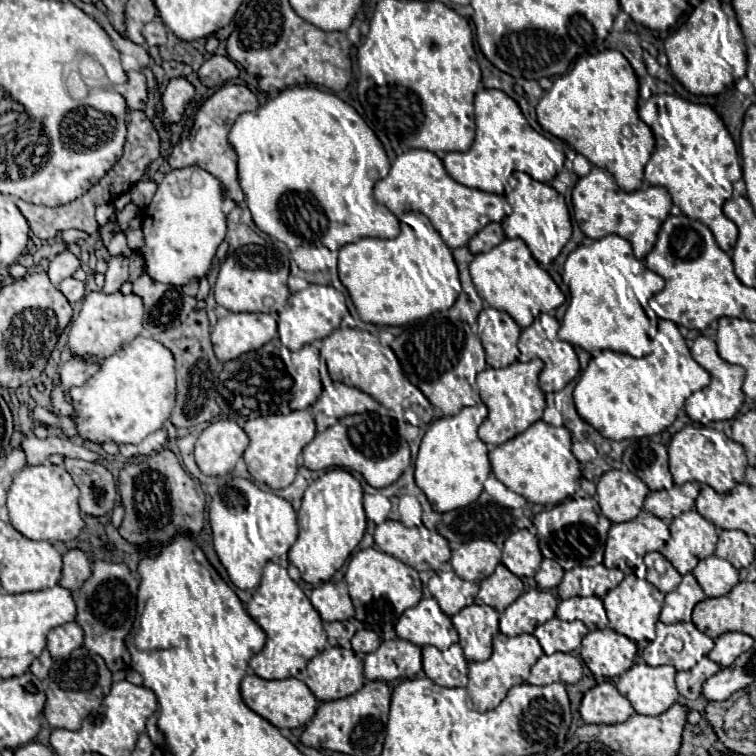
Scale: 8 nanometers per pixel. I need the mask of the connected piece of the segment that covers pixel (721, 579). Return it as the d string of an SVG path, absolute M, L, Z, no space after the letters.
M708 556L700 560L692 574L696 576L704 594L710 598L724 596L732 590L732 586L738 584L738 570L728 560L722 560L718 556Z

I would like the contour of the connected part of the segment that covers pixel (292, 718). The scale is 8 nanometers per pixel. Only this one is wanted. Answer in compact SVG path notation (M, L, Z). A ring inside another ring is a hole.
M248 674L242 680L242 698L244 702L262 718L272 722L276 728L298 728L304 726L316 712L318 700L308 690L308 686L302 680L296 678L284 678L284 680L264 680L256 674Z

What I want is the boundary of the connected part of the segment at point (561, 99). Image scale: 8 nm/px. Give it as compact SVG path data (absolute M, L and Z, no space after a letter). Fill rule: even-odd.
M604 50L578 58L566 74L558 76L552 90L540 98L536 114L546 132L568 140L594 166L606 168L624 192L634 192L642 186L644 166L654 150L652 130L638 118L638 98L638 78L630 62L618 50Z

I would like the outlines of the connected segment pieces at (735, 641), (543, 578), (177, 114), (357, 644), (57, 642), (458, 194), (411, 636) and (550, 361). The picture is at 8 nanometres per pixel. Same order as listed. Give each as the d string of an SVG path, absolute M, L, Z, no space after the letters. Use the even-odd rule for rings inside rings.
M726 632L720 638L716 638L716 644L708 658L712 658L718 666L730 666L740 654L750 650L754 640L748 634L740 632Z
M542 560L542 568L536 574L536 584L542 590L550 590L560 584L562 576L564 576L564 570L556 560Z
M172 78L162 92L162 104L164 104L164 122L174 124L182 118L188 102L194 98L194 86L184 78Z
M358 630L352 638L352 648L358 654L368 654L380 646L380 636L372 630Z
M76 622L56 626L48 634L48 650L54 660L66 658L72 650L82 646L82 628Z
M408 150L400 154L392 162L390 174L376 182L374 198L396 216L404 212L422 212L452 250L466 246L488 222L502 222L502 218L512 213L512 210L504 210L504 196L468 188L452 180L444 170L442 160L428 150Z
M422 598L414 608L408 608L396 622L396 634L416 646L430 644L438 650L458 642L458 632L434 598Z
M544 313L536 318L528 328L524 328L524 332L522 332L522 336L520 336L518 342L520 361L523 362L525 359L539 358L544 362L544 370L540 372L540 388L544 392L558 392L558 390L562 390L580 372L580 364L578 364L578 358L576 358L572 346L568 342L556 340L558 328L560 328L558 320L554 316ZM546 336L548 336L548 339ZM549 340L554 340L554 342Z

